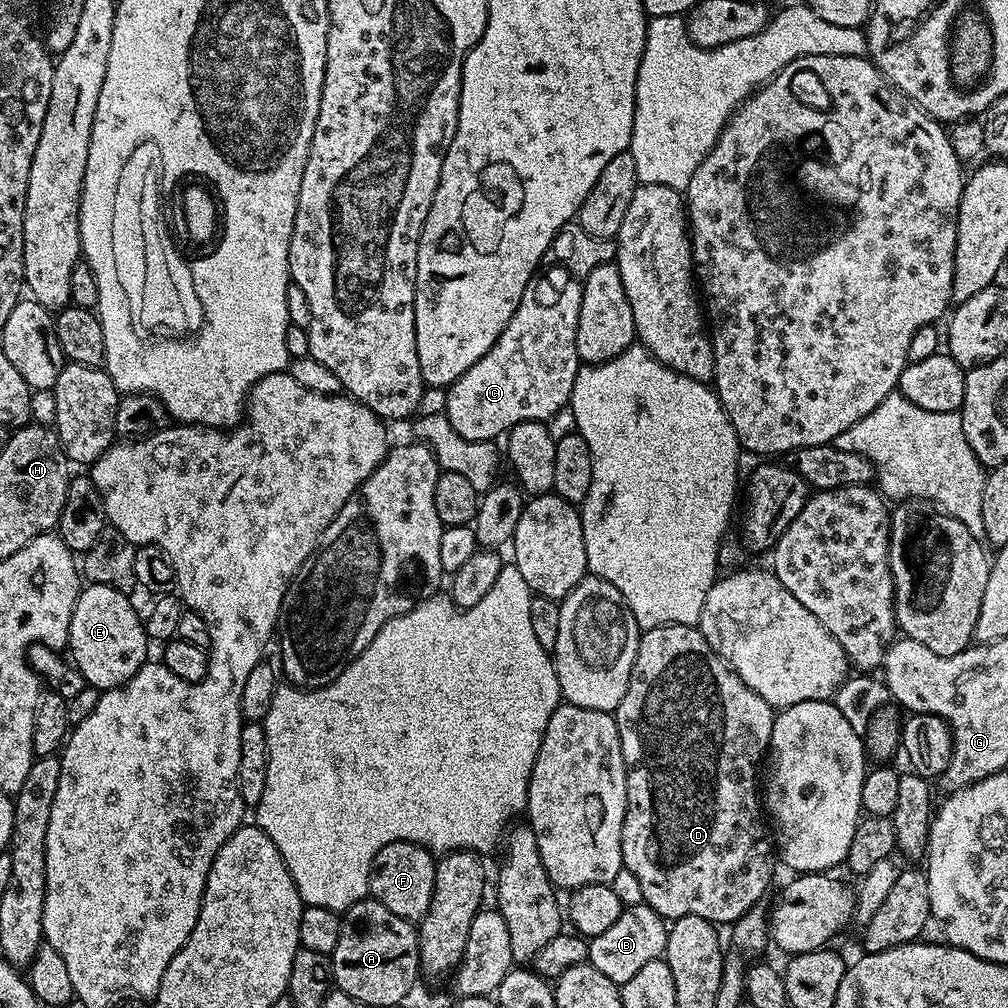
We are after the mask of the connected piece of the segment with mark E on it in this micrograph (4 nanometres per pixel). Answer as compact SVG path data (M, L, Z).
M88 584L81 587L70 618L66 648L72 651L71 663L83 674L85 685L107 690L127 684L149 659L150 641L144 631L144 621L128 599L125 593L110 586Z

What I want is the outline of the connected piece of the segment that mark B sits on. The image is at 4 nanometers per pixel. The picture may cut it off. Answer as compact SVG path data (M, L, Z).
M629 904L624 912L608 927L604 933L591 937L588 940L588 958L587 963L594 966L610 982L623 986L646 966L646 962L654 962L663 957L668 941L669 925L664 917L659 916L649 904Z

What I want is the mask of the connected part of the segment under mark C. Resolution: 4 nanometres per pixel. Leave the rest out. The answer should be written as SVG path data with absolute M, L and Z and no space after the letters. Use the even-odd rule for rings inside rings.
M564 278L564 281L556 288L556 300L521 300L518 310L506 322L502 334L458 378L453 384L448 385L442 412L447 416L454 430L462 438L470 440L495 441L503 437L518 422L527 420L549 421L559 408L569 407L574 390L574 378L580 373L582 361L578 354L576 335L578 334L578 314L582 306L582 284L576 278Z

